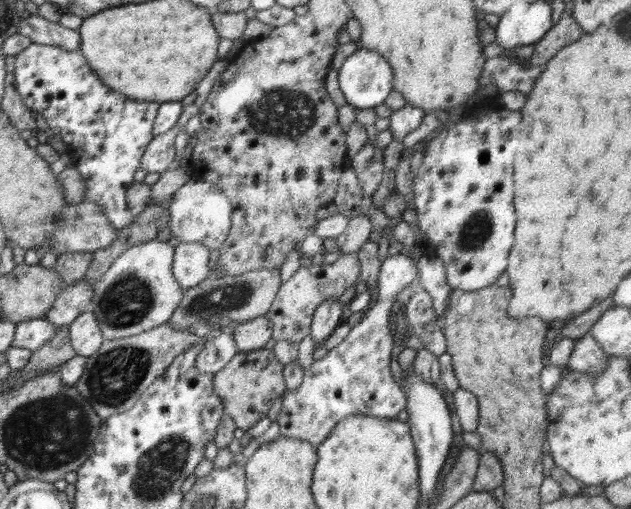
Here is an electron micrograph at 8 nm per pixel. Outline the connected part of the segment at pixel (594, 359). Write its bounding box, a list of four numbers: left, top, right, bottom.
[568,332,608,375]

